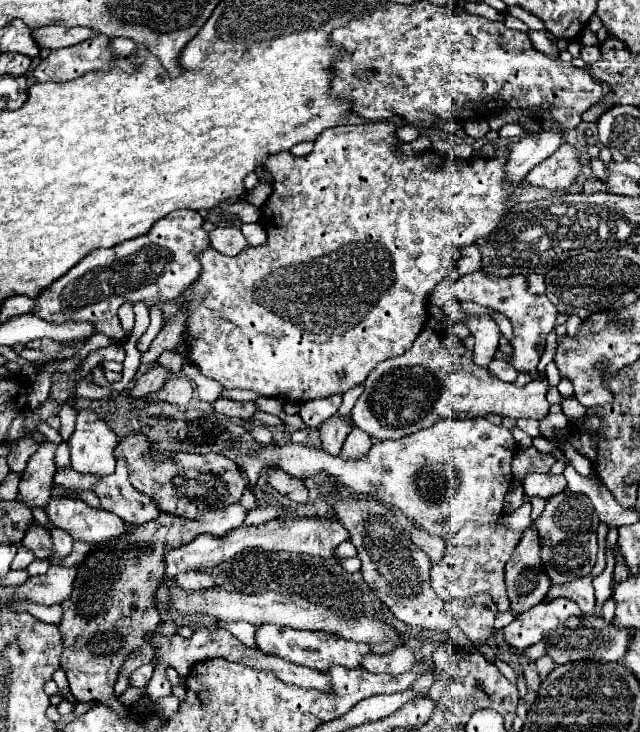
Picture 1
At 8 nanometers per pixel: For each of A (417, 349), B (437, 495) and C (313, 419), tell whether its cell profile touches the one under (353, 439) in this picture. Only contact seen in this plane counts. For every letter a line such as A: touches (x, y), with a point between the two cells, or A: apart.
A: touches (364, 432)
B: touches (358, 458)
C: apart

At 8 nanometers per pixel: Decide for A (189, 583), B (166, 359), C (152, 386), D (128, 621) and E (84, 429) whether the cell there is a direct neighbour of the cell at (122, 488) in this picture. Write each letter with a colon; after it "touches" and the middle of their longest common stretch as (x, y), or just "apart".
A: apart
B: apart
C: apart
D: touches (145, 522)
E: touches (113, 471)

